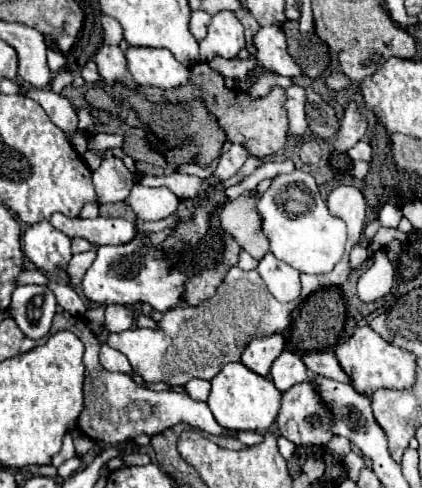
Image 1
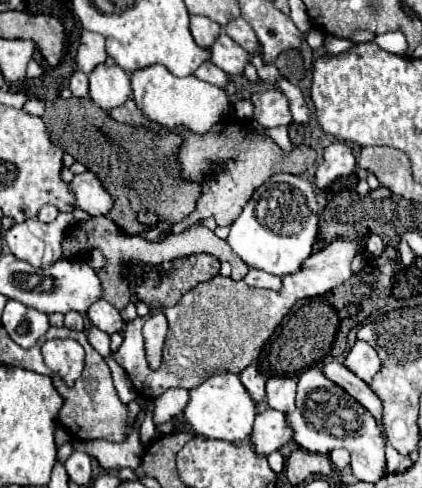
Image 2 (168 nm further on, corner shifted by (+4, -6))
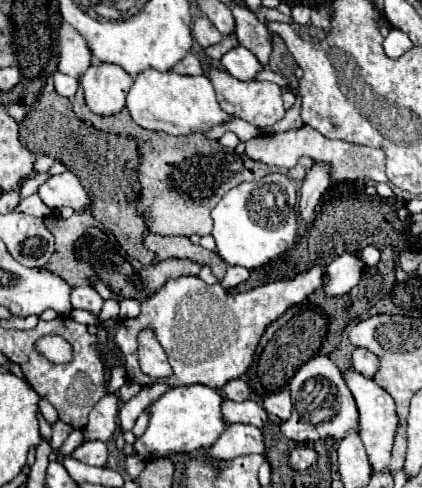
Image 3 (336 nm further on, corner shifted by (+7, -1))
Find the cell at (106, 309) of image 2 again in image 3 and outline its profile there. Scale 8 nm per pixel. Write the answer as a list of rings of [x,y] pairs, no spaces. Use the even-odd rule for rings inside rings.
[[[88,285],[82,287],[74,287],[70,293],[70,301],[72,301],[72,309],[88,309],[92,313],[100,313],[104,299]]]

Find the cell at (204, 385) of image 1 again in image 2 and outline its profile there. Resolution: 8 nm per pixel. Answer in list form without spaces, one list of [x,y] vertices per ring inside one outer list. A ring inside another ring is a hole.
[[[171,388],[163,392],[159,398],[155,398],[155,414],[153,414],[155,424],[167,422],[169,418],[183,412],[183,406],[187,406],[187,394],[189,390],[185,388]]]

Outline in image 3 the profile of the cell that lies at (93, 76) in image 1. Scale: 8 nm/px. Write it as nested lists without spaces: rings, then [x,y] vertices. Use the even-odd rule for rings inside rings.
[[[54,73],[52,75],[52,81],[54,81],[54,89],[56,89],[58,95],[68,97],[68,99],[74,97],[74,93],[78,89],[76,77],[68,77],[68,75],[62,75],[62,73]]]

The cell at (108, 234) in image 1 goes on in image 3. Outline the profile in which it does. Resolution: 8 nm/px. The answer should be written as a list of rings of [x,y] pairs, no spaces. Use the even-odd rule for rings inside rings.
[[[30,195],[30,197],[26,197],[26,199],[22,199],[18,205],[16,205],[16,209],[18,211],[22,211],[22,213],[30,213],[30,215],[36,215],[36,217],[48,217],[48,215],[52,215],[54,211],[52,209],[48,209],[42,201],[40,201],[40,197],[38,195]]]

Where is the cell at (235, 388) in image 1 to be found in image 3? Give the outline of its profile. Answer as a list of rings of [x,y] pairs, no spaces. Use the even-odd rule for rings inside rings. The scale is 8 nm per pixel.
[[[206,385],[172,387],[168,393],[164,393],[146,407],[150,423],[138,441],[138,455],[152,459],[152,457],[170,457],[208,449],[216,441],[216,437],[228,427],[222,421],[220,403],[222,393],[218,389]]]

